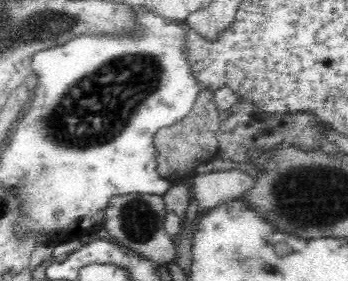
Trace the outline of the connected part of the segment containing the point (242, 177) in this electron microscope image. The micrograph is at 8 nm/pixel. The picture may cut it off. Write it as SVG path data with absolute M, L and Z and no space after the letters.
M229 169L213 171L206 174L194 174L190 182L194 187L195 201L198 209L196 218L190 225L190 237L193 239L197 228L197 218L205 217L209 209L239 198L253 187L254 179L241 170Z

